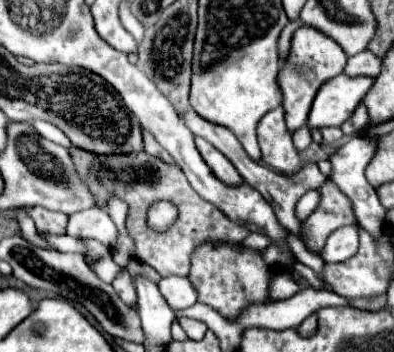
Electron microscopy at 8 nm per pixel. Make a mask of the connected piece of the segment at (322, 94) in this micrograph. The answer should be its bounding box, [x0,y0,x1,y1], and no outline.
[307,73,373,129]

